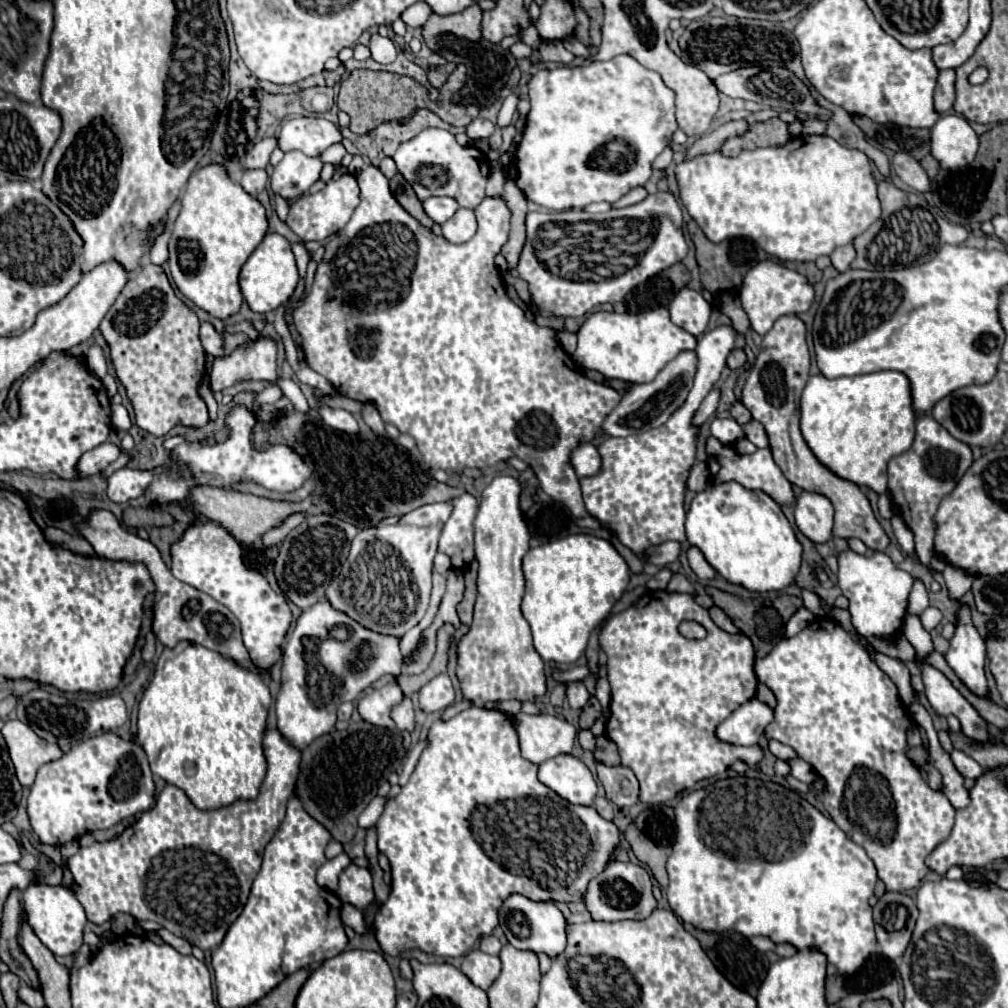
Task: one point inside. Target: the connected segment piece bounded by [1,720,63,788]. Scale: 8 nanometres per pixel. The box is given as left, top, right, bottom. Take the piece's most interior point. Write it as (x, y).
(29, 751)

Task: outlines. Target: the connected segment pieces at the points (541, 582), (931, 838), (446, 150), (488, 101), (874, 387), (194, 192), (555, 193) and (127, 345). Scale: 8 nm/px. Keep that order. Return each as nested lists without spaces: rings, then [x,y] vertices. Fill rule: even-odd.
[[[586,533],[569,534],[531,548],[523,558],[527,592],[523,596],[523,616],[533,632],[533,646],[545,662],[573,664],[585,652],[589,634],[611,614],[613,604],[629,584],[629,568],[619,552],[601,538]]]
[[[825,616],[815,618],[811,626],[797,636],[781,640],[765,658],[755,662],[754,670],[757,680],[767,684],[777,698],[777,708],[773,710],[775,718],[765,728],[765,736],[791,746],[799,758],[809,762],[813,770],[827,780],[827,790],[823,792],[825,810],[855,844],[865,848],[887,890],[905,892],[919,888],[921,880],[929,874],[925,858],[949,836],[955,812],[947,796],[931,790],[921,778],[919,768],[905,756],[911,714],[903,704],[899,706],[899,694],[889,676],[871,662],[867,650],[863,650],[837,622]],[[879,774],[891,782],[891,794]]]
[[[425,128],[415,138],[403,142],[393,160],[421,202],[431,196],[451,196],[459,206],[475,210],[485,198],[485,182],[491,170],[487,154],[475,146],[459,146],[455,136],[447,130]]]
[[[477,4],[453,16],[431,14],[423,26],[423,38],[425,38],[425,44],[433,52],[443,56],[447,62],[467,66],[467,82],[451,98],[453,104],[459,104],[463,98],[473,98],[481,108],[487,108],[499,98],[499,90],[503,88],[503,76],[507,76],[515,68],[515,58],[511,54],[503,54],[503,48],[499,48],[493,42],[487,42],[481,36],[481,8]],[[475,62],[477,62],[477,70],[475,70]],[[479,62],[483,62],[483,70]]]
[[[875,372],[863,376],[829,380],[823,374],[811,376],[799,402],[800,430],[805,442],[821,464],[837,476],[883,494],[887,490],[887,462],[905,452],[915,436],[915,412],[911,404],[911,384],[903,372]]]
[[[209,164],[199,168],[181,198],[181,212],[169,238],[169,268],[175,286],[195,306],[225,320],[241,310],[239,270],[261,244],[267,232],[265,208],[239,184],[233,184],[225,168]]]
[[[625,54],[579,68],[539,70],[529,82],[529,98],[531,110],[513,162],[515,184],[529,202],[555,212],[581,210],[591,202],[603,200],[617,202],[629,190],[643,186],[651,178],[653,160],[669,146],[677,130],[675,92],[665,86],[657,72],[647,70]]]
[[[147,262],[143,268],[133,272],[117,302],[109,308],[101,322],[101,332],[111,348],[113,366],[117,378],[127,388],[127,396],[135,410],[135,424],[155,436],[165,436],[173,426],[203,426],[207,424],[207,406],[197,394],[201,376],[205,374],[205,350],[199,342],[199,320],[197,316],[175,296],[161,266]]]

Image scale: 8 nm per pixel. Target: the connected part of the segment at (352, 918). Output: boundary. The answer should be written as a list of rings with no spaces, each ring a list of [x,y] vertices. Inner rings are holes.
[[[343,904],[341,908],[341,919],[345,926],[351,927],[358,934],[365,934],[367,931],[362,910],[351,904]]]

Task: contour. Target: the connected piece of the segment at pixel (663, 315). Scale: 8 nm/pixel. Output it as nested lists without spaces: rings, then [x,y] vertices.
[[[655,308],[636,313],[597,312],[591,314],[577,332],[579,344],[573,362],[581,370],[597,370],[605,378],[617,378],[633,384],[651,382],[659,370],[679,352],[693,350],[697,338],[675,326],[667,308]]]

